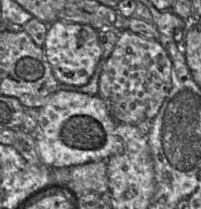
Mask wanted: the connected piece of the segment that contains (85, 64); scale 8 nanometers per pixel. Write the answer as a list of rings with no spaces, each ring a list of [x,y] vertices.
[[[57,20],[50,24],[43,48],[54,76],[66,85],[86,85],[102,59],[98,31],[90,25],[70,21]]]

